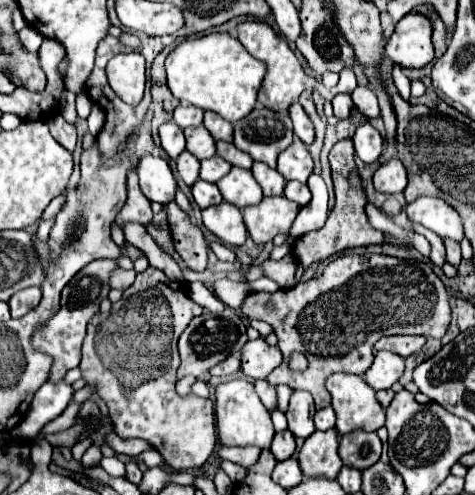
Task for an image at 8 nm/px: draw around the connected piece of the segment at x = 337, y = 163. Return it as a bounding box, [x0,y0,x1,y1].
[294,139,384,267]

